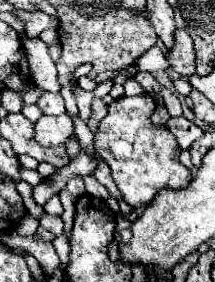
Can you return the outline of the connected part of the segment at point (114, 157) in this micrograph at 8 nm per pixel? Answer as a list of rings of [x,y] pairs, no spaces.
[[[149,93],[121,97],[109,105],[109,113],[99,123],[95,135],[97,153],[109,163],[123,201],[133,209],[149,205],[161,189],[183,189],[191,181],[191,171],[179,161],[181,149],[173,133],[165,125],[155,125],[149,119],[155,107],[157,103]]]

